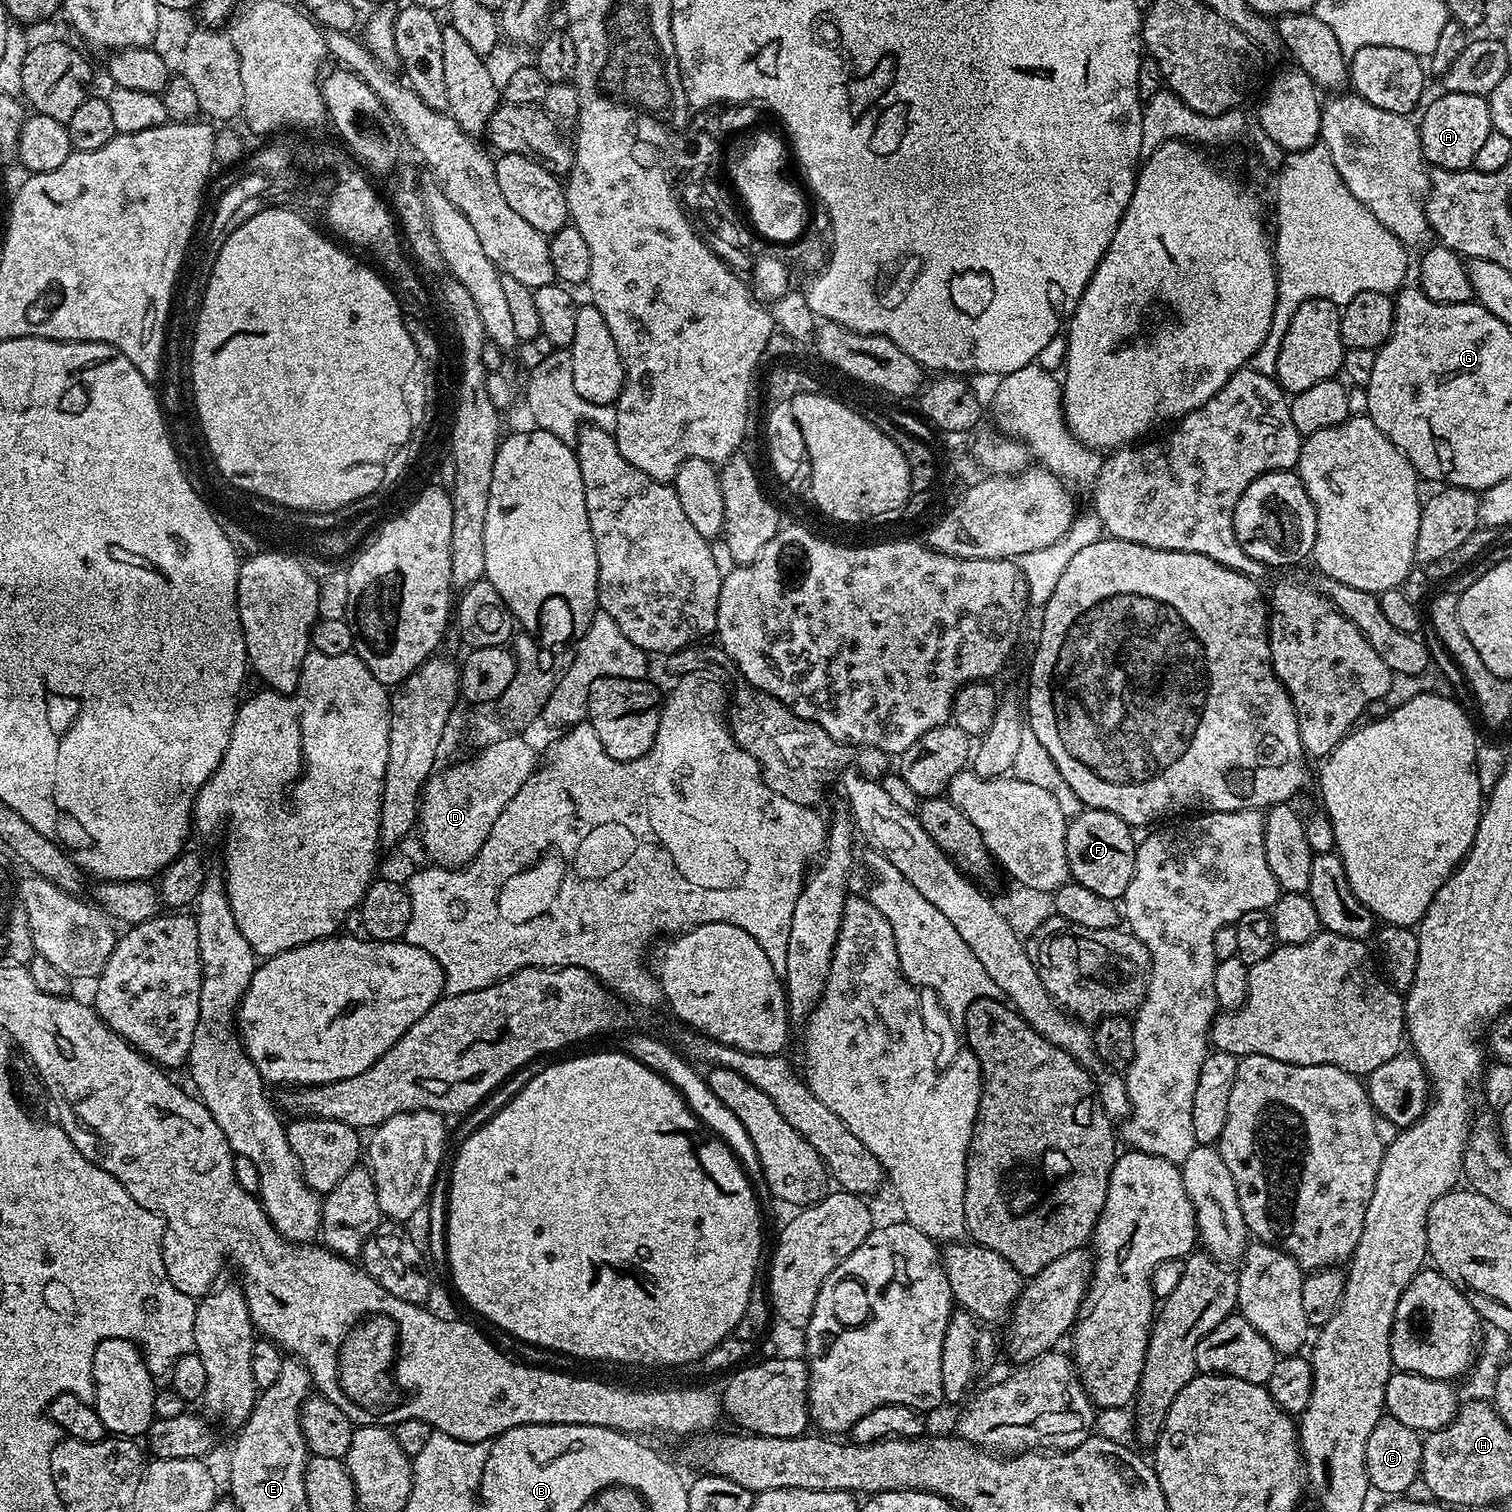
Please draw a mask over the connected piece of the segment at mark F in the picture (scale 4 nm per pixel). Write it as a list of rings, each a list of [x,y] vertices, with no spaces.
[[[1085,807],[1068,820],[1066,862],[1069,877],[1086,886],[1086,890],[1102,894],[1102,898],[1119,901],[1126,894],[1126,886],[1130,886],[1130,878],[1134,878],[1138,840],[1132,837],[1132,832],[1133,825],[1118,818],[1118,814]]]

